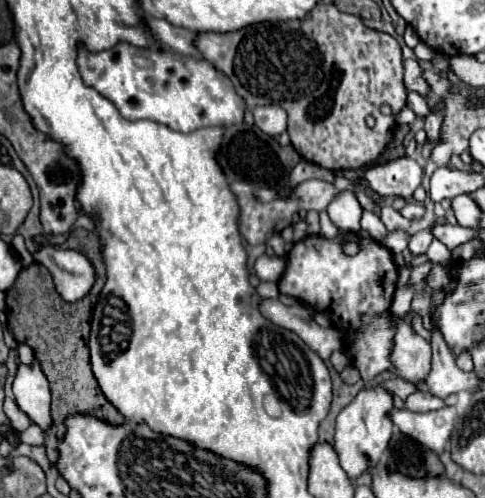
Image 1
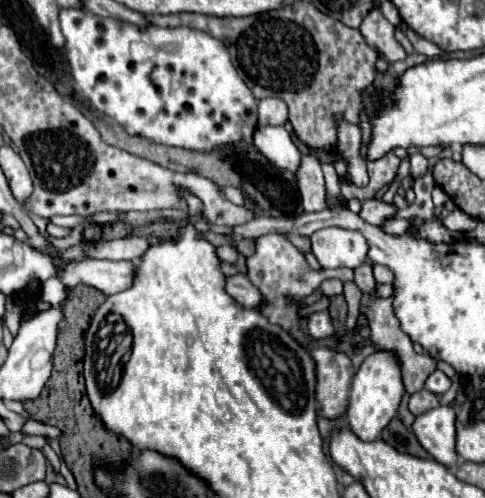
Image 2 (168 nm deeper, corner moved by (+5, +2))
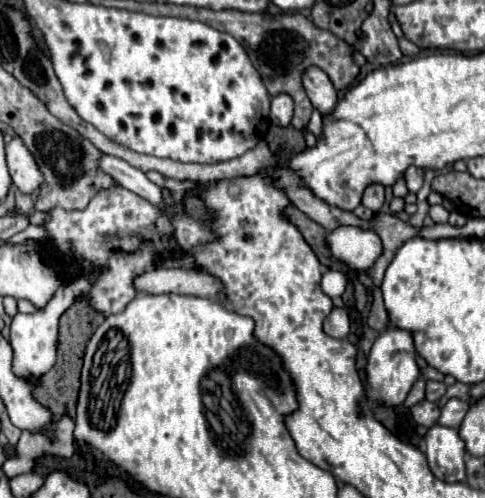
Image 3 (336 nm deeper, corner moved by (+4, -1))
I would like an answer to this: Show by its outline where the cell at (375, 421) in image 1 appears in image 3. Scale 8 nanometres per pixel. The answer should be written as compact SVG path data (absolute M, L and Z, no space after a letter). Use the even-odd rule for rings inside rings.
M389 326L373 344L369 358L367 358L367 384L369 384L369 398L381 400L387 406L403 404L405 396L409 394L411 386L417 382L421 370L415 360L417 352L413 346L413 336L409 330Z

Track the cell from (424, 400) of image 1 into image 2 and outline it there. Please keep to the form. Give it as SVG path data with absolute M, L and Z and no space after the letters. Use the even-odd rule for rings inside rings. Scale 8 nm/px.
M420 389L420 391L416 391L410 397L410 411L412 411L412 415L420 415L420 413L424 413L428 409L434 409L436 405L440 405L438 397L434 393L428 393L426 389Z

